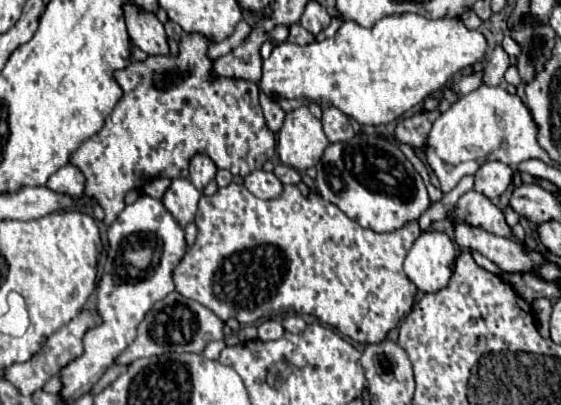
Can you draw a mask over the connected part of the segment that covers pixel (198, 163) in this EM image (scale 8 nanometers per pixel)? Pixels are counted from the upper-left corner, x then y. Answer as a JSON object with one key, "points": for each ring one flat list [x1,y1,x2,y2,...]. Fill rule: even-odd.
{"points":[[197,154,197,156,191,158,191,168,189,168,189,172,191,172,191,174,189,174,189,180,191,180,193,186,201,192,201,190,215,178,217,168,215,168,215,164,211,162,209,156]]}

